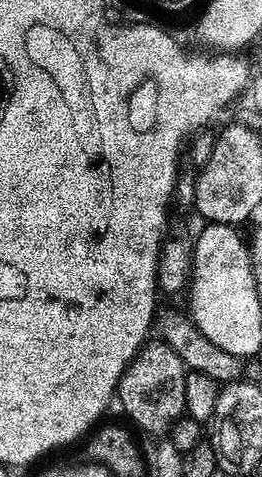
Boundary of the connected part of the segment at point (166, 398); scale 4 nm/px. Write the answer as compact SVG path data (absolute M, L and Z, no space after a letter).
M164 340L146 341L141 351L129 362L117 384L116 401L121 401L125 414L149 434L168 435L185 414L185 376L183 360Z

